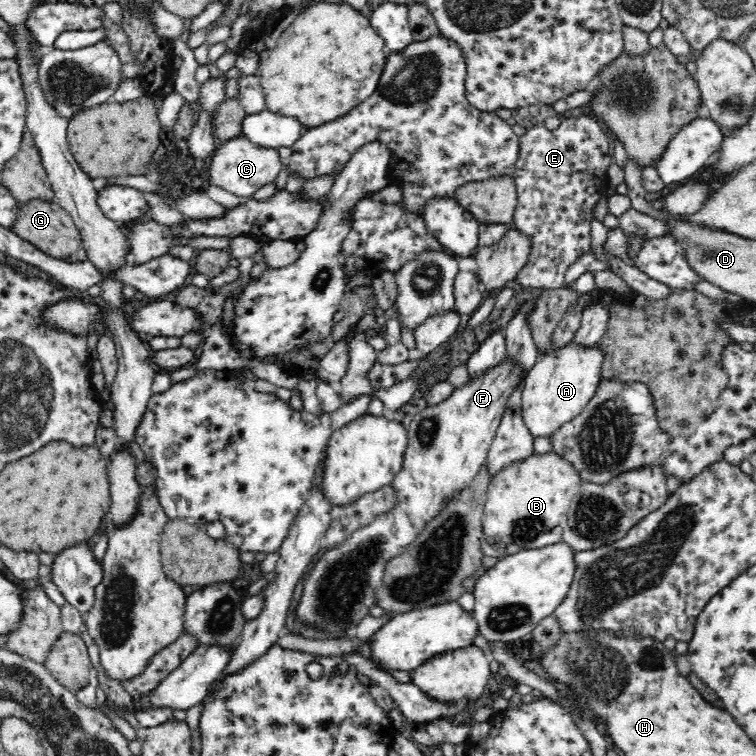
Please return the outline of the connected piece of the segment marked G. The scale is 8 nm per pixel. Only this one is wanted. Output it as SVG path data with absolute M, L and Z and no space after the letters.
M37 198L24 203L9 229L22 240L34 244L34 247L42 253L57 259L74 257L78 248L82 246L80 233L73 218L54 199Z

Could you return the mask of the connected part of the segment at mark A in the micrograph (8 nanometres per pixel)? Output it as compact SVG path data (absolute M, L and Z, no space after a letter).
M572 340L568 344L553 349L550 353L537 359L536 364L527 372L521 388L522 416L524 424L529 428L532 436L549 437L562 424L578 416L589 400L596 394L598 384L602 378L602 362L604 351L600 342L595 345L580 345Z

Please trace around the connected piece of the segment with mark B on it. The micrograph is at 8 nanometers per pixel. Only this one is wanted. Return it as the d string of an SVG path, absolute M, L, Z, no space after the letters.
M553 451L532 453L526 460L510 462L496 471L487 486L481 518L480 548L483 554L501 559L515 552L562 541L570 503L582 482L577 469Z

